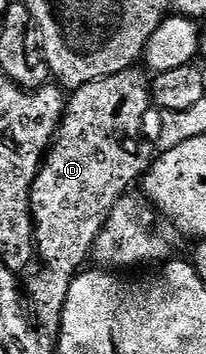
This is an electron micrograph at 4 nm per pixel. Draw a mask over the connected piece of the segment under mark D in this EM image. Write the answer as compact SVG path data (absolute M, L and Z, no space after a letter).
M137 67L127 68L120 74L82 84L69 93L66 112L58 126L56 139L41 161L42 169L39 172L37 169L30 185L30 213L34 222L36 252L40 260L42 258L46 263L47 270L54 275L36 277L30 288L38 303L38 316L50 334L57 333L61 325L62 307L70 289L71 277L91 255L94 240L106 225L107 216L114 211L114 203L129 189L126 187L133 180L141 181L145 177L157 157L155 145L134 146L142 130L142 119L145 118L146 111L151 111L152 108L151 81L145 71L138 71Z

